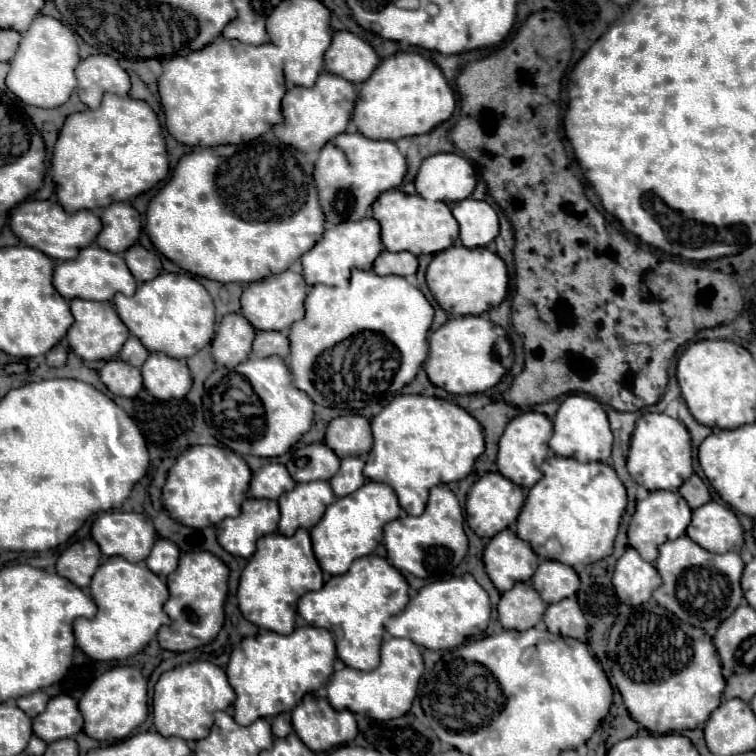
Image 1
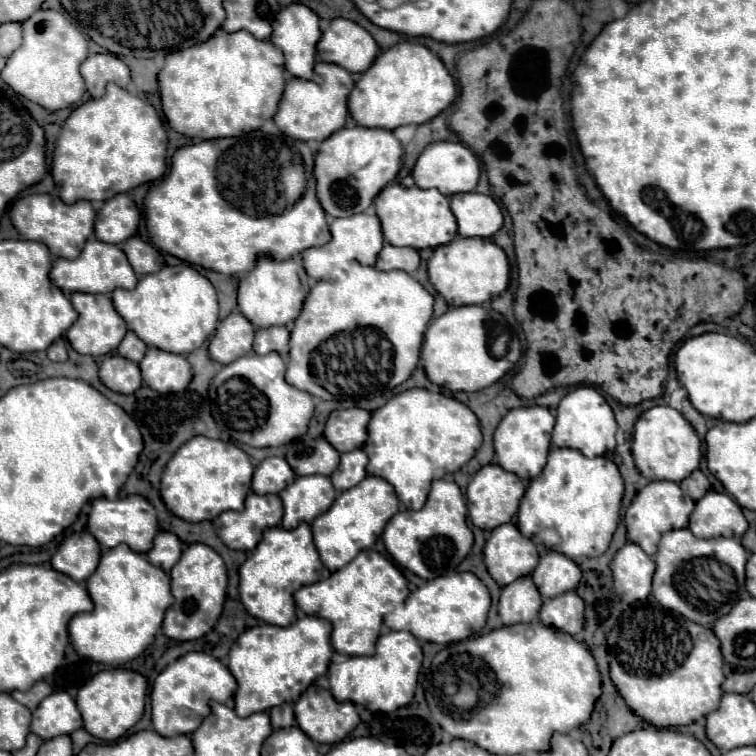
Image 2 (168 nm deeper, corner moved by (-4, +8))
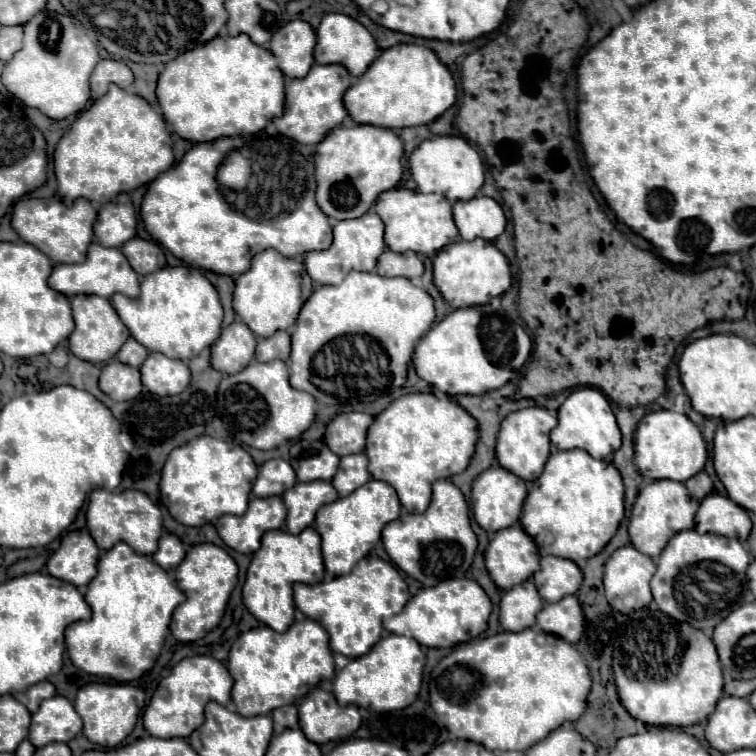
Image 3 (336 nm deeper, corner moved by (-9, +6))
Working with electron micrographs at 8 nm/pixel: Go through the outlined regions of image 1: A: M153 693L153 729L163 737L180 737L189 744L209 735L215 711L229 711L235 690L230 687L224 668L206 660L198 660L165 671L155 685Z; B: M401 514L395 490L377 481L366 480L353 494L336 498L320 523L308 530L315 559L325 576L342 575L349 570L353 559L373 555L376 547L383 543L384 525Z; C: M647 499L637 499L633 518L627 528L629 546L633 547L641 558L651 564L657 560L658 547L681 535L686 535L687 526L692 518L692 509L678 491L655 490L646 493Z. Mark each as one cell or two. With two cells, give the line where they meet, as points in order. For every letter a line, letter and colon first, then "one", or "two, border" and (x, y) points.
A: one
B: one
C: one

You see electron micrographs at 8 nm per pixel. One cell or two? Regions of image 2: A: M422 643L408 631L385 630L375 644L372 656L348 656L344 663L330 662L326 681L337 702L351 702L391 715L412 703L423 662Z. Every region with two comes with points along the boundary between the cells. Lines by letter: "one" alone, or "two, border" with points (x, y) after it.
A: one

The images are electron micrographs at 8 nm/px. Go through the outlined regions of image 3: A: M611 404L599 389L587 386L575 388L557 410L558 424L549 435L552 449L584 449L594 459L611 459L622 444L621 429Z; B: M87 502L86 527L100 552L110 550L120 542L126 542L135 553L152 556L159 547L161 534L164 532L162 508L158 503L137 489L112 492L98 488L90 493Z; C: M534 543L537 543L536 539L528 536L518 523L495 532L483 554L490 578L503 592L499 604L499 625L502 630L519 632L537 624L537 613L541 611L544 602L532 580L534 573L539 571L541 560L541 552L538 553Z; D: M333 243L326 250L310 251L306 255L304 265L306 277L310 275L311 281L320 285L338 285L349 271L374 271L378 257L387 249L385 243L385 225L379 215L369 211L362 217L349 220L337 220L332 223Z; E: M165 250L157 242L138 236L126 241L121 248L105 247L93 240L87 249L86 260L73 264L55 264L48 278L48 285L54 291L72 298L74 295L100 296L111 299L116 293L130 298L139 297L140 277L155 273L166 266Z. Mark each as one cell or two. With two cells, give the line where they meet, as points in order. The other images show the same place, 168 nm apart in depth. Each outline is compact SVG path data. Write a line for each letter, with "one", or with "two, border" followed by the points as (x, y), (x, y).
A: one
B: one
C: two, border (531, 579), (524, 580), (502, 591)
D: one
E: two, border (121, 248), (121, 252), (129, 265), (140, 276)

